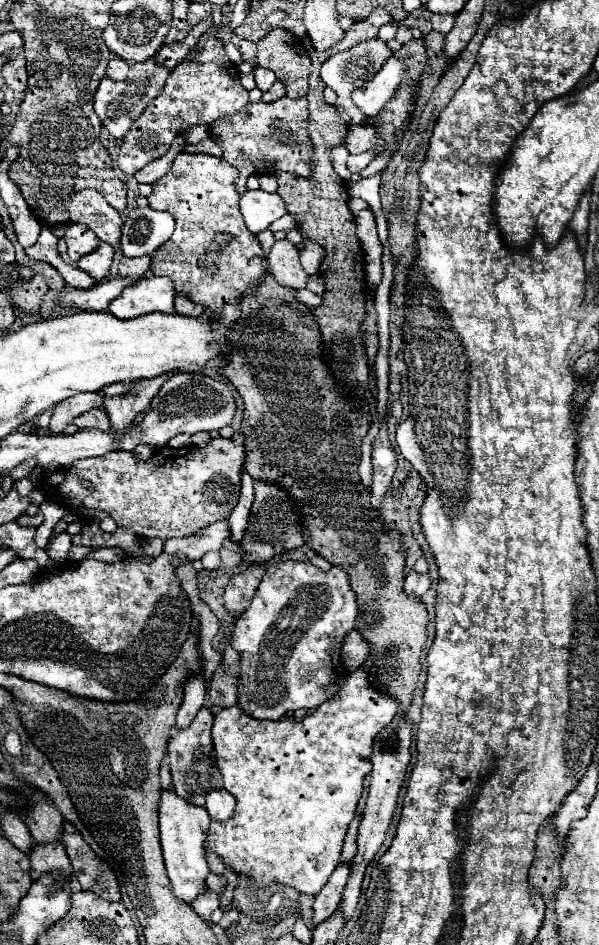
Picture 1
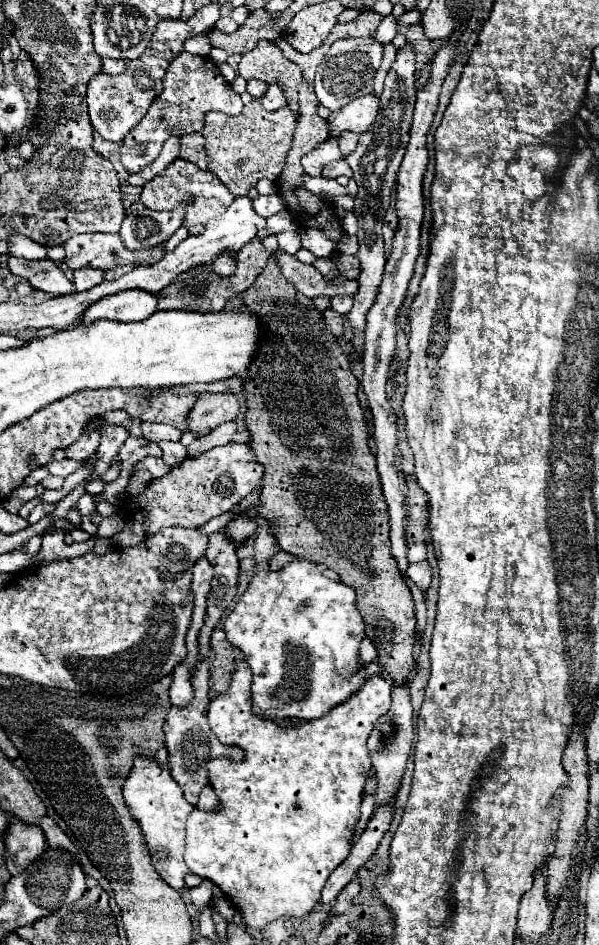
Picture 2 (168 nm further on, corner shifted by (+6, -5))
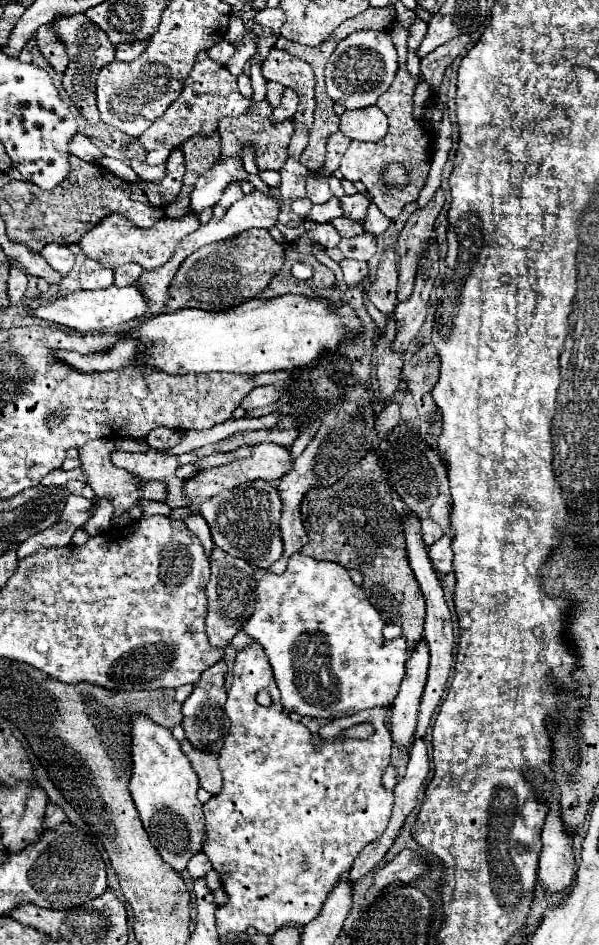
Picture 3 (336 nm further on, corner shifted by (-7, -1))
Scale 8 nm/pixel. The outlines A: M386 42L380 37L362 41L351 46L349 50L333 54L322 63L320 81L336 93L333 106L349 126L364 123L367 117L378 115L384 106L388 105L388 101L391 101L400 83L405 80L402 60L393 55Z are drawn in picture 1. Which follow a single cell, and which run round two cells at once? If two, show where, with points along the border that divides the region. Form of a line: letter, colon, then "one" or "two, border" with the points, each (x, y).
A: two, border (392, 54), (377, 73), (350, 95), (353, 102), (367, 116)

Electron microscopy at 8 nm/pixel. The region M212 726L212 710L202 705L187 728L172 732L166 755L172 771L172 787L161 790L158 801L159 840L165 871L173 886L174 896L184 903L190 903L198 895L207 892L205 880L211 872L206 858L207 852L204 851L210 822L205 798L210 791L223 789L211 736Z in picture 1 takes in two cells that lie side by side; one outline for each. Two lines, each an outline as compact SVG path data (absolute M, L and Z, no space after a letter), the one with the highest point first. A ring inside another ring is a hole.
M202 705L196 717L187 728L174 730L168 741L166 761L172 771L172 787L180 798L192 805L205 807L205 798L214 789L223 789L223 781L216 763L211 730L213 714L210 708Z
M171 787L161 790L158 801L158 822L165 871L173 886L174 896L184 903L190 903L198 895L207 892L205 880L211 871L208 867L204 843L210 816L205 807L192 805L185 798L180 798Z

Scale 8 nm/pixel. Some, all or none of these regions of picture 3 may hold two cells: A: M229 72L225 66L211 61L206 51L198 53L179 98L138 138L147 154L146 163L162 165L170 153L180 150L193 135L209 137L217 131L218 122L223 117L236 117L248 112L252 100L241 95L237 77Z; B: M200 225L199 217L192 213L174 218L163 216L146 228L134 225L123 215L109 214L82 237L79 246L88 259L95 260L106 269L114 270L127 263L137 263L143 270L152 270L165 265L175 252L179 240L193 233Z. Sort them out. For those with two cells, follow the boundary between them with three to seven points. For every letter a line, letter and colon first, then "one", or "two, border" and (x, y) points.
A: one
B: one

